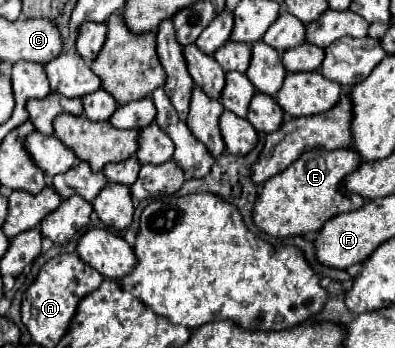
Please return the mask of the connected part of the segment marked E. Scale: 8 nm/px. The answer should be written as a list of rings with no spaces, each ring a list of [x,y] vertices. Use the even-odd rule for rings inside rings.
[[[352,148],[340,150],[310,150],[300,156],[298,162],[290,164],[284,172],[270,178],[262,190],[260,200],[254,208],[254,222],[272,236],[300,236],[316,234],[322,230],[324,222],[344,214],[348,210],[360,210],[366,204],[366,198],[354,192],[344,190],[344,180],[348,174],[356,172],[362,166],[362,158]]]

